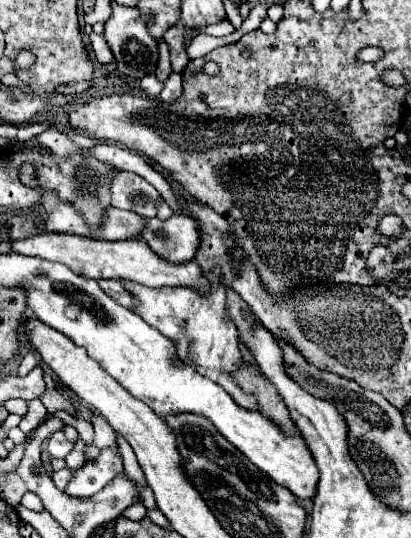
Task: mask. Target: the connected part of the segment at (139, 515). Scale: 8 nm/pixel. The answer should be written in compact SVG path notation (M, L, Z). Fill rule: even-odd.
M137 501L128 509L124 510L121 516L132 519L133 521L138 521L147 516L147 509L141 501Z

